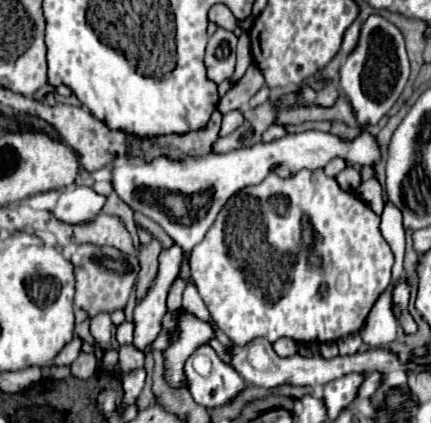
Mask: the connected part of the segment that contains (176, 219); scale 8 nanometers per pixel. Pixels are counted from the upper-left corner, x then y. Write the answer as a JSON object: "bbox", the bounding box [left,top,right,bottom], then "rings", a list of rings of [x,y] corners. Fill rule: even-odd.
{"bbox":[114,131,380,251],"rings":[[[302,131],[302,133],[294,133],[294,135],[286,135],[282,139],[276,139],[272,143],[258,143],[252,147],[242,147],[242,149],[234,149],[230,153],[210,153],[206,157],[184,157],[182,161],[170,161],[166,157],[158,157],[154,159],[150,165],[142,163],[142,161],[132,161],[134,165],[114,165],[114,189],[120,195],[120,199],[124,203],[128,203],[134,211],[140,211],[144,215],[148,215],[150,219],[154,219],[156,223],[162,225],[162,229],[184,249],[184,251],[192,251],[192,247],[202,241],[202,237],[206,235],[206,231],[210,229],[210,225],[214,223],[214,217],[218,215],[218,211],[224,207],[224,203],[238,191],[244,189],[248,185],[258,185],[274,167],[274,171],[280,177],[292,177],[294,173],[298,173],[300,169],[322,169],[330,159],[334,157],[342,157],[348,163],[358,163],[358,165],[376,165],[380,163],[380,145],[376,141],[374,135],[370,135],[368,131],[362,131],[358,137],[344,141],[338,135],[332,133],[324,133],[324,131]],[[168,193],[172,193],[172,197],[180,197],[180,207],[168,207]]]}

